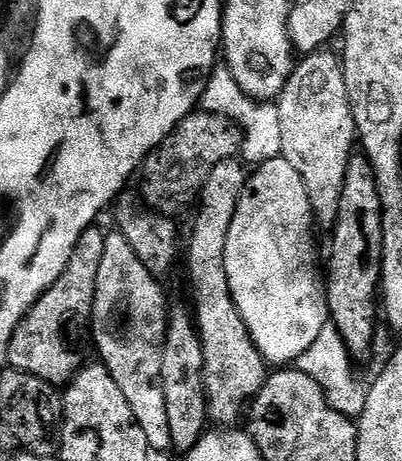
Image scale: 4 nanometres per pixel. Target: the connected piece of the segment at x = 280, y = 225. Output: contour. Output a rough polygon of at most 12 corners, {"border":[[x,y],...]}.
{"border":[[257,164],[223,267],[267,364],[328,324],[306,182]]}

